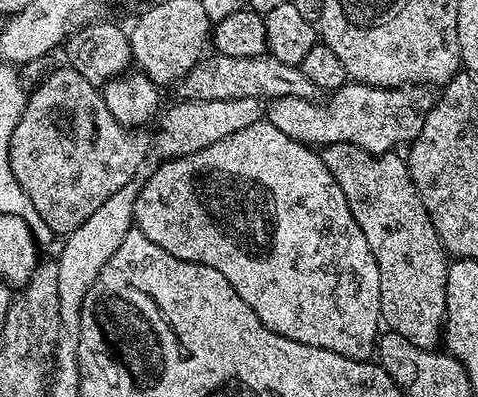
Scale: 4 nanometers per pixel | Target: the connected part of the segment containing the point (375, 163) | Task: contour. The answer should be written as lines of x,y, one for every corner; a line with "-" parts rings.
350,142
324,147
320,155
331,176
335,176
339,188
343,188
343,196
347,196
347,208
351,208
355,224
359,224
363,236
367,236
367,248
371,248
371,256
375,256
375,264
379,264
379,296
384,325
392,333
411,340
411,344
419,348
434,349
442,341
445,329
450,259
439,240
439,232
435,232
435,224
431,224
427,208
423,208
423,200
419,200
419,192
411,180
408,161
402,155
400,158
397,152
372,154

